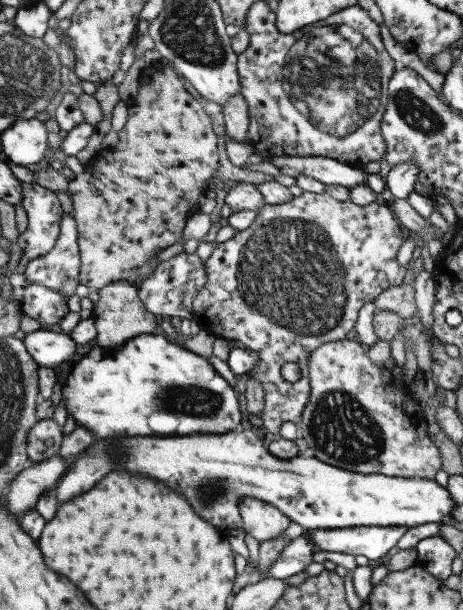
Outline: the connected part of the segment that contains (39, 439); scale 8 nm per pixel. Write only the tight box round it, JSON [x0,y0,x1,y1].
[26,419,62,464]

